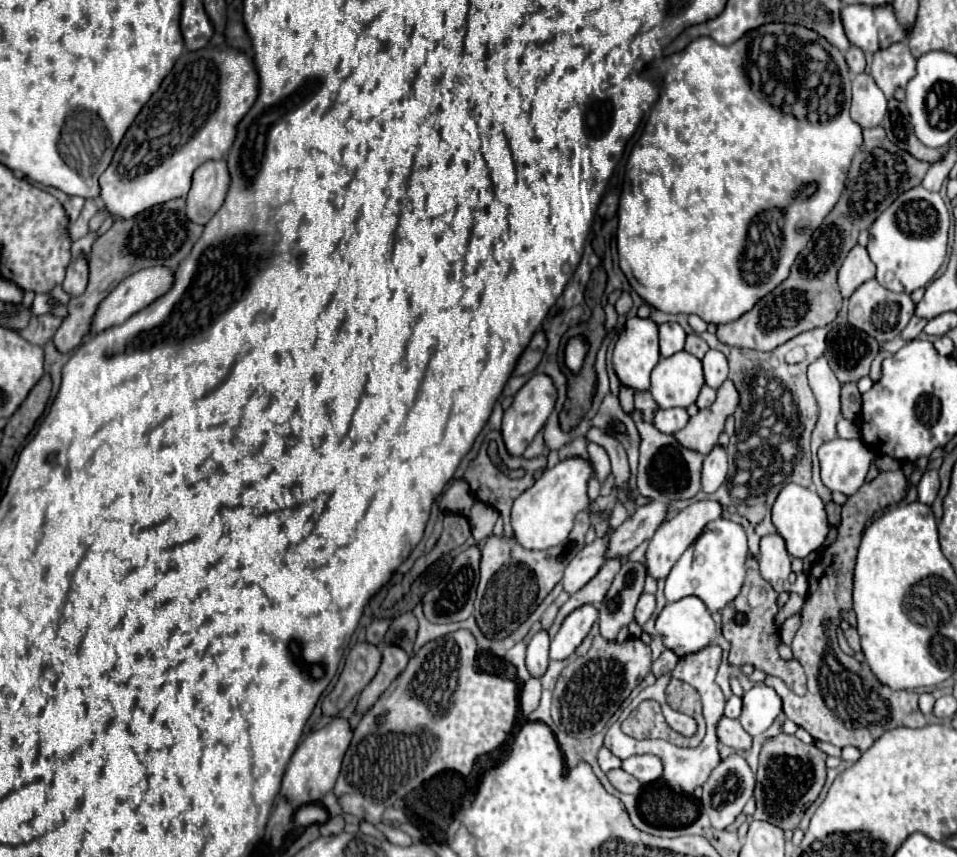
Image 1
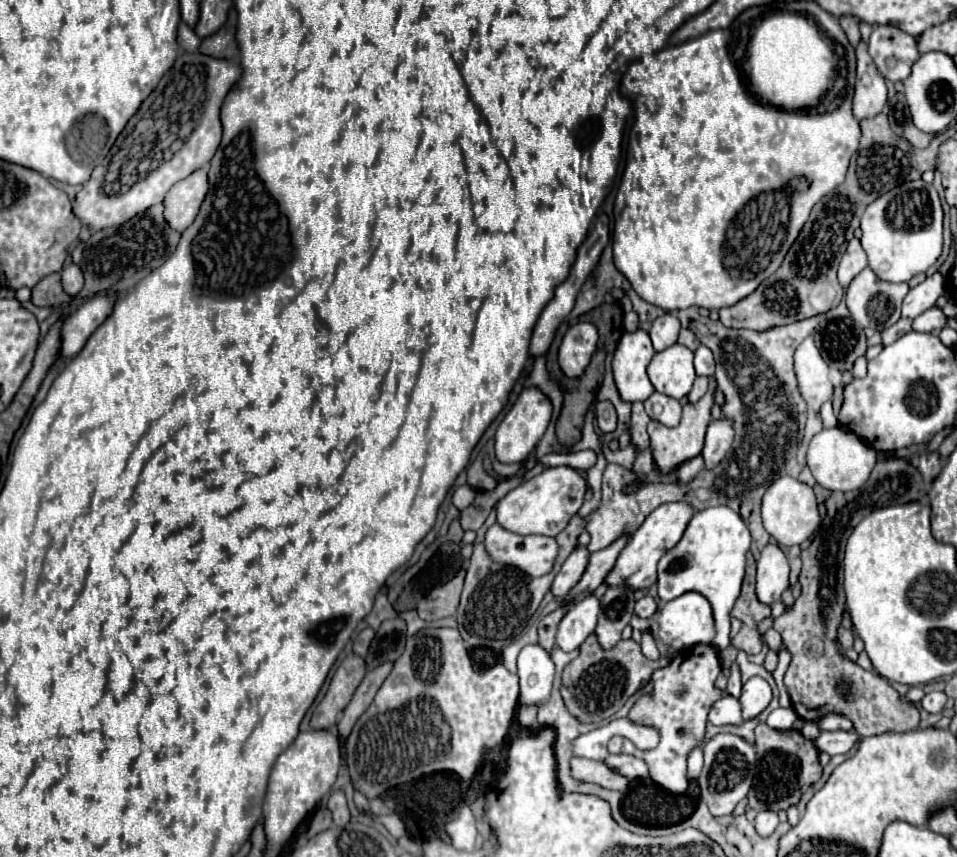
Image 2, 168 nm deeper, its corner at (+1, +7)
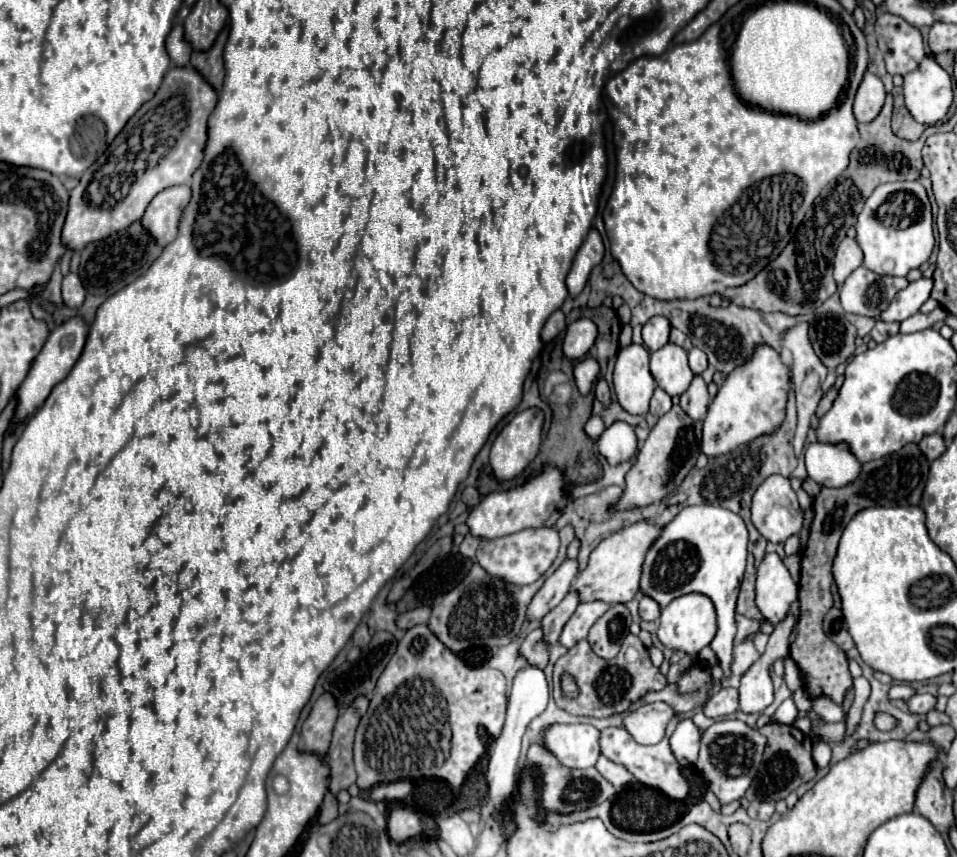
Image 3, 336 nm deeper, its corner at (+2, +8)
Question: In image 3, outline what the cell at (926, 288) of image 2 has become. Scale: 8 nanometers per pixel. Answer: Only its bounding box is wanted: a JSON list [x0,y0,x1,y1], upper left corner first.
[880,277,934,323]

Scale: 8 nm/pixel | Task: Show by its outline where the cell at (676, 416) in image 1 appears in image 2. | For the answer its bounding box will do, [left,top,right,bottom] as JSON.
[645,392,681,426]

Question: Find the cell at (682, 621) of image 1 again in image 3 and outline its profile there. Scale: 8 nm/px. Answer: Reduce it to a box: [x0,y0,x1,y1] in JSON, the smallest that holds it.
[658,593,716,655]

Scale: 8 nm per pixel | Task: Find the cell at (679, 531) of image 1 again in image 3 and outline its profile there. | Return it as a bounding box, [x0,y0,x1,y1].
[574,519,660,603]

